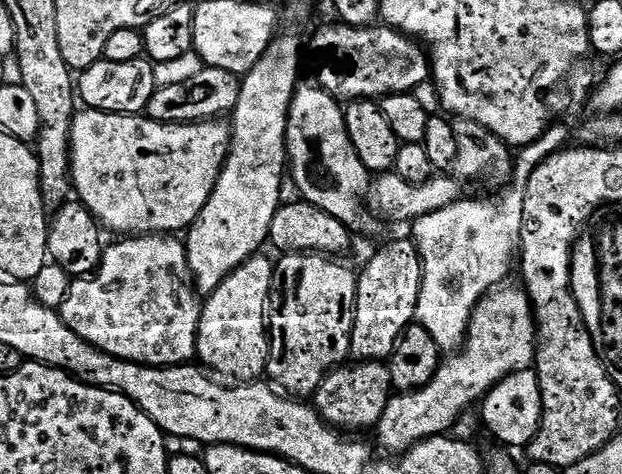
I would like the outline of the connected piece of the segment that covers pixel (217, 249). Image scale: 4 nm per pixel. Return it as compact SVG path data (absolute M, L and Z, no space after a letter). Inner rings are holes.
M284 33L275 36L256 67L252 67L241 78L240 95L229 122L230 150L226 152L226 162L208 203L204 203L204 211L200 211L184 237L194 288L202 295L216 291L216 287L220 287L220 283L224 283L232 271L236 271L249 257L255 256L262 244L265 246L269 242L272 219L276 219L276 211L284 203L282 176L285 178L288 173L288 111L300 84L298 76L302 73L302 41L294 33Z

